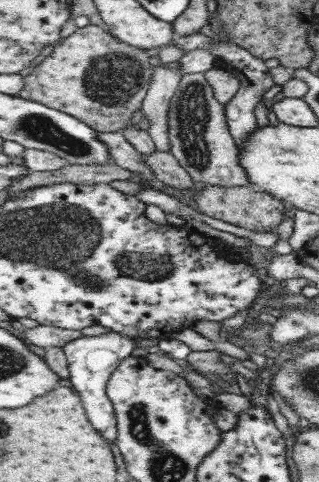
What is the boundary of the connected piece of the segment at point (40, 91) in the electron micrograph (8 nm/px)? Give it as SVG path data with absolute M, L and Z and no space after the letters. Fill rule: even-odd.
M102 26L78 28L26 76L26 87L18 96L69 113L98 132L123 129L134 111L143 106L156 68L154 52L133 46L110 35Z

